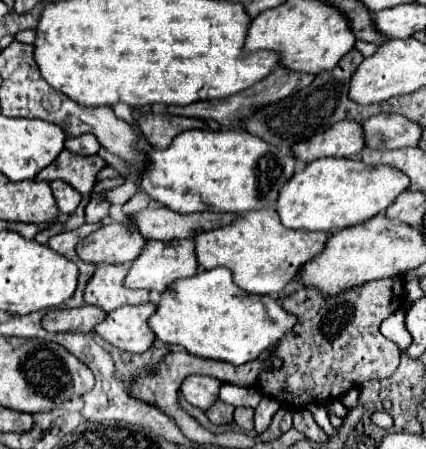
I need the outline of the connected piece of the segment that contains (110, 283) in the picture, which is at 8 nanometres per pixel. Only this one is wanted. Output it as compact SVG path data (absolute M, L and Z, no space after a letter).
M99 264L89 278L83 302L101 308L103 312L111 312L113 308L125 306L125 304L145 304L149 302L149 292L141 290L129 290L121 288L121 280L125 278L125 272L129 270L129 264Z

